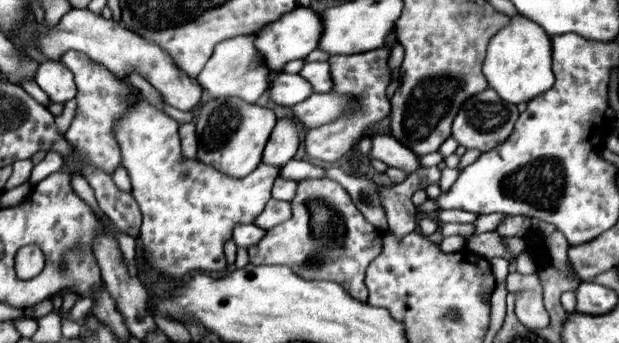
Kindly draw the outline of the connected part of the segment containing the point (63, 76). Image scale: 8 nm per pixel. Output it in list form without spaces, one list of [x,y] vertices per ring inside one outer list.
[[[44,62],[38,68],[36,84],[50,96],[52,102],[66,104],[76,96],[76,84],[72,72],[60,62]]]

